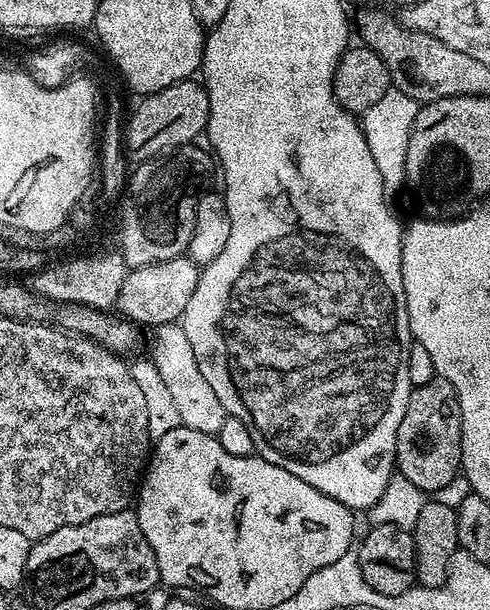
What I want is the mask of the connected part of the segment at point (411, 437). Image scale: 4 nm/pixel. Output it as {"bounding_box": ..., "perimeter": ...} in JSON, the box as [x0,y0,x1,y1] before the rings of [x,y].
{"bounding_box":[395,377,462,493],"perimeter":[[[439,377],[421,387],[413,387],[396,434],[395,470],[410,485],[418,485],[426,493],[439,493],[461,474],[461,461],[462,421],[455,389]]]}

